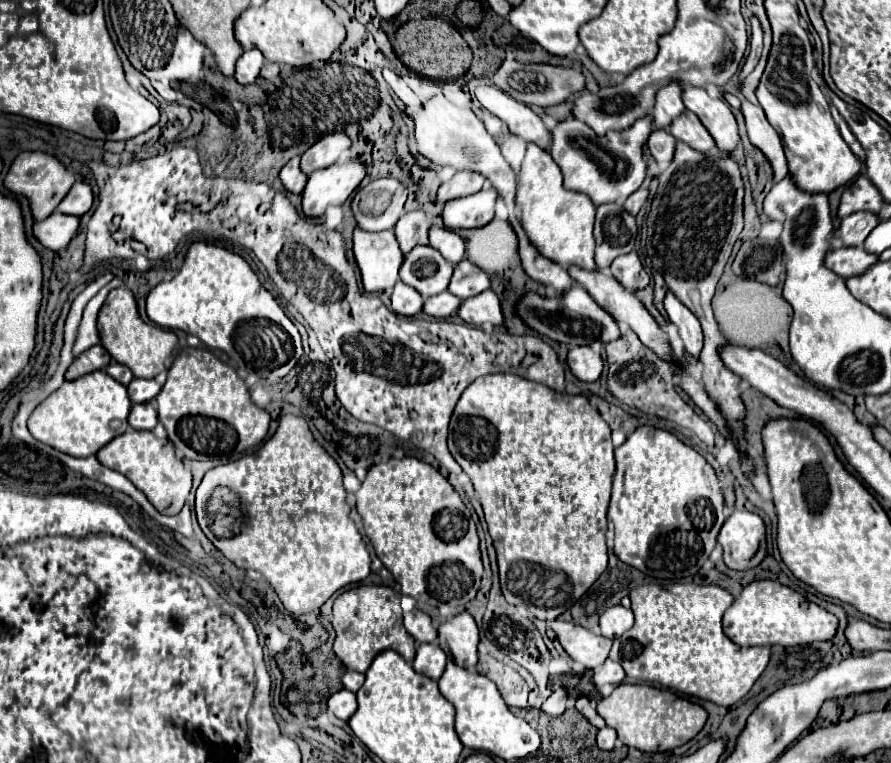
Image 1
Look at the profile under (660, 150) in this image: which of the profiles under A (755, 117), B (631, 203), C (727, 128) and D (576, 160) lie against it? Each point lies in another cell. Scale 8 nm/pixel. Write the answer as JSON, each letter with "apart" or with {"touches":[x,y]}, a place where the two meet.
{"A":"apart","B":"apart","C":"apart","D":{"touches":[647,140]}}

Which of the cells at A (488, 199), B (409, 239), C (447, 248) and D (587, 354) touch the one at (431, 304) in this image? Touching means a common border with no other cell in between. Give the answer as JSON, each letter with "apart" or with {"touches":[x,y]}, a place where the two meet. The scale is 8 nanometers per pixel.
{"A":"apart","B":"apart","C":"apart","D":"apart"}

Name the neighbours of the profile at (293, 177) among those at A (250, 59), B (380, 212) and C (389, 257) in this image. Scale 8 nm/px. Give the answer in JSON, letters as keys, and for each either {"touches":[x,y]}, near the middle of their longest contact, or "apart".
{"A":"apart","B":"apart","C":"apart"}

